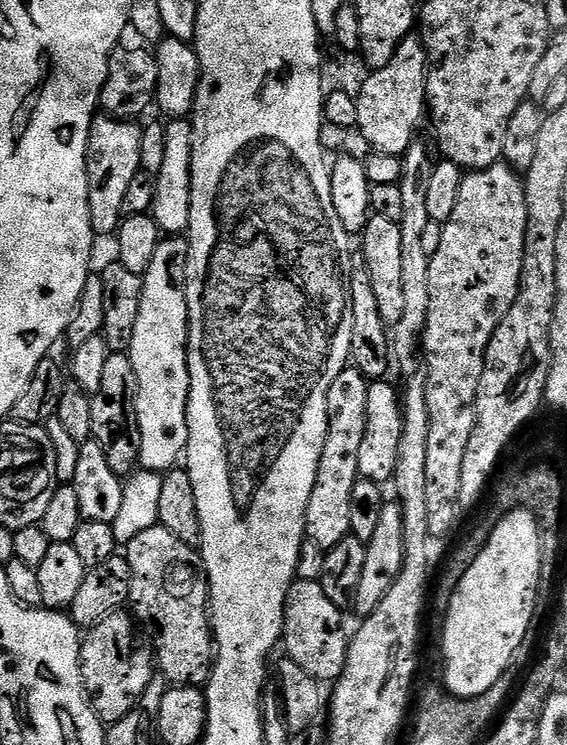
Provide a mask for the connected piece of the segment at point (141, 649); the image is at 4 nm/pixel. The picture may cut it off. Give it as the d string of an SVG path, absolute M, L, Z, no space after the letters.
M117 610L102 618L102 622L87 629L80 645L80 673L84 679L84 690L92 701L96 717L105 726L117 724L126 718L126 714L137 711L154 675L153 641L151 644L140 633L141 625L126 613Z

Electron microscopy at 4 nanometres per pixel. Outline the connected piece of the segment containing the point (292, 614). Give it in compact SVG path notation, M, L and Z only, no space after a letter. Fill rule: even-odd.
M293 580L284 603L282 648L288 651L285 652L287 659L298 662L316 680L339 680L346 666L350 639L349 629L344 629L344 615L339 606L326 598L326 590L322 590L319 580Z

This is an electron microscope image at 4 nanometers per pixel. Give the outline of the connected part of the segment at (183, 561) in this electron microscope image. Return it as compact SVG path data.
M162 527L151 528L138 534L126 545L126 555L130 562L131 607L136 607L134 616L137 621L149 620L160 631L158 640L158 668L165 681L172 686L188 686L195 676L203 677L214 663L214 637L210 627L210 601L208 598L208 573L204 571L204 561L193 545L174 538L170 530Z

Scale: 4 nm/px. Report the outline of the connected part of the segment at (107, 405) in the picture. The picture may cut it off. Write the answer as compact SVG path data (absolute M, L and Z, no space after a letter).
M114 352L106 358L106 367L102 373L102 386L90 400L92 414L92 435L100 443L110 462L110 468L122 478L127 478L137 471L140 462L142 434L138 430L138 410L136 395L138 378L134 374L134 362L127 352Z

